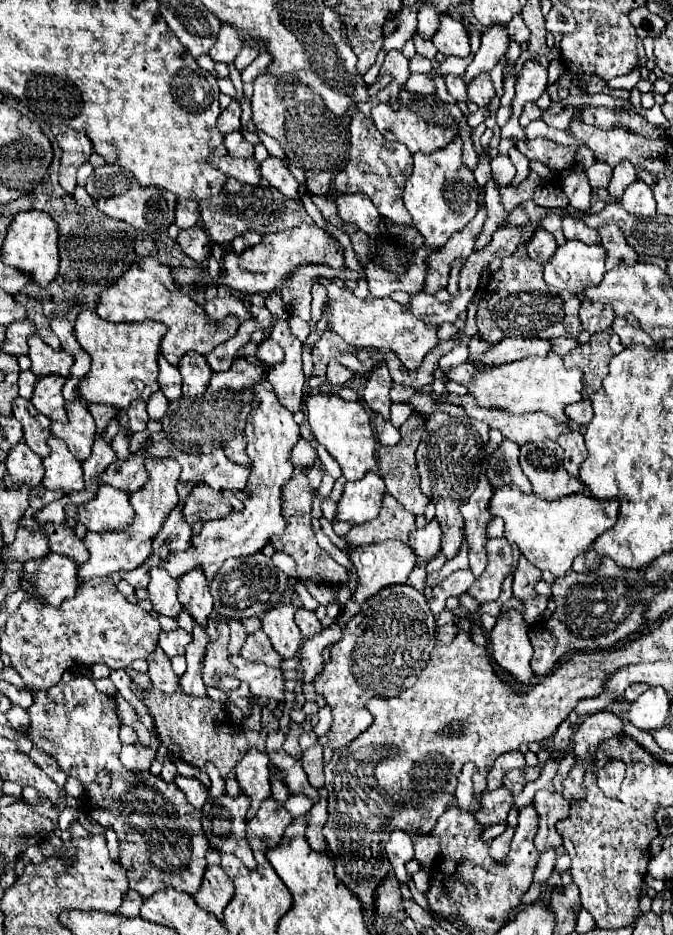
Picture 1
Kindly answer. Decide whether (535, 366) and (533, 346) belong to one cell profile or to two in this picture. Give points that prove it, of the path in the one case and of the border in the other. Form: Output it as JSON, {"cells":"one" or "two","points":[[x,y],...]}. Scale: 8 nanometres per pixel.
{"cells":"two","points":[[471,359],[477,365],[497,366],[513,363],[513,361],[520,361],[532,356],[547,357],[552,352]]}

